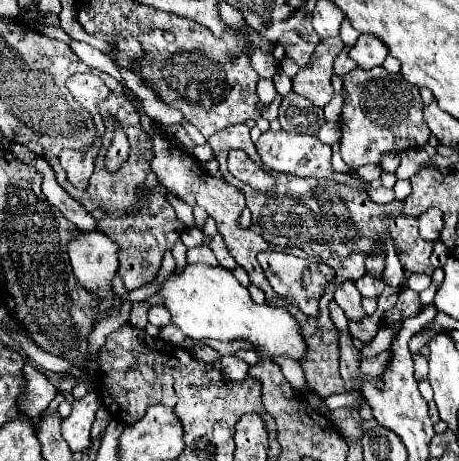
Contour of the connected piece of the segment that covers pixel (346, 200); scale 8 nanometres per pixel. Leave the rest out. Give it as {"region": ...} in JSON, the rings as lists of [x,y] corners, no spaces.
{"region":[[[245,124],[227,126],[219,132],[215,132],[211,138],[207,138],[207,144],[215,152],[215,160],[221,166],[221,174],[225,182],[245,188],[245,200],[247,208],[253,214],[251,230],[255,230],[259,236],[263,236],[269,244],[277,246],[295,246],[305,250],[309,256],[329,258],[333,254],[349,256],[355,252],[371,252],[371,256],[377,256],[379,250],[375,248],[375,240],[383,234],[383,230],[389,230],[395,248],[401,252],[401,262],[409,272],[425,272],[431,276],[433,266],[429,262],[429,256],[433,252],[433,242],[427,242],[419,236],[417,230],[417,218],[409,218],[401,213],[401,206],[395,202],[390,204],[375,204],[367,192],[355,192],[345,184],[339,184],[335,180],[327,178],[297,178],[287,174],[271,172],[275,178],[275,190],[269,190],[267,194],[239,182],[231,172],[227,170],[227,156],[231,148],[243,150],[257,166],[261,164],[261,158],[255,150],[255,144],[251,142],[249,128]]]}

